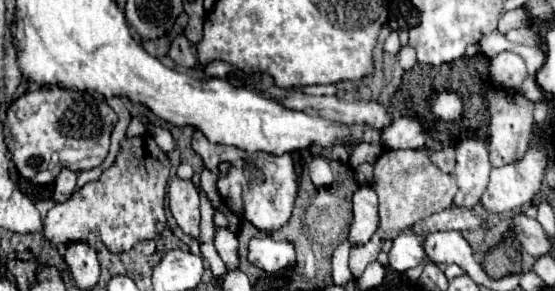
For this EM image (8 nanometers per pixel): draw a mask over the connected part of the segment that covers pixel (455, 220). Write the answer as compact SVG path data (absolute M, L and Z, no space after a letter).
M450 208L438 214L432 214L420 224L412 224L412 232L420 238L428 236L428 232L440 232L440 230L456 230L456 228L472 228L476 230L480 226L480 216L474 214L474 210L466 208Z

